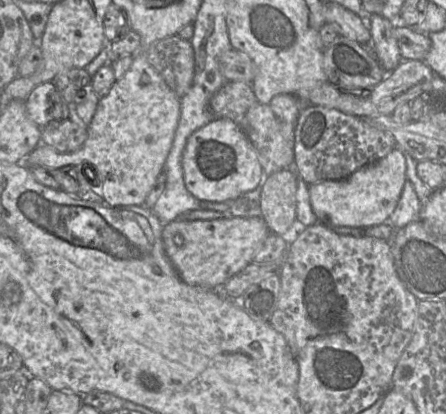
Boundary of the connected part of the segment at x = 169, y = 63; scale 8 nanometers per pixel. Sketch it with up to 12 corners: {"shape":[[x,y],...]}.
{"shape":[[189,40],[154,42],[148,62],[181,99],[195,74]]}

